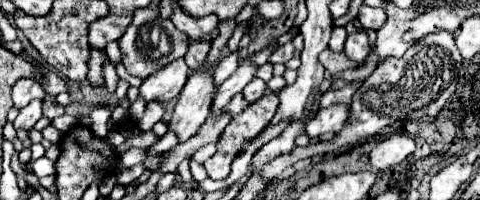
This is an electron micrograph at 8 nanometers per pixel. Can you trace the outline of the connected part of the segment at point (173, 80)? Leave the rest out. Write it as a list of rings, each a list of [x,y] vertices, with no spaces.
[[[175,59],[173,63],[169,63],[167,67],[163,67],[161,71],[153,73],[143,81],[143,85],[139,87],[139,97],[145,99],[145,103],[151,101],[163,103],[175,99],[181,93],[187,77],[189,77],[189,67],[185,65],[185,59]]]

